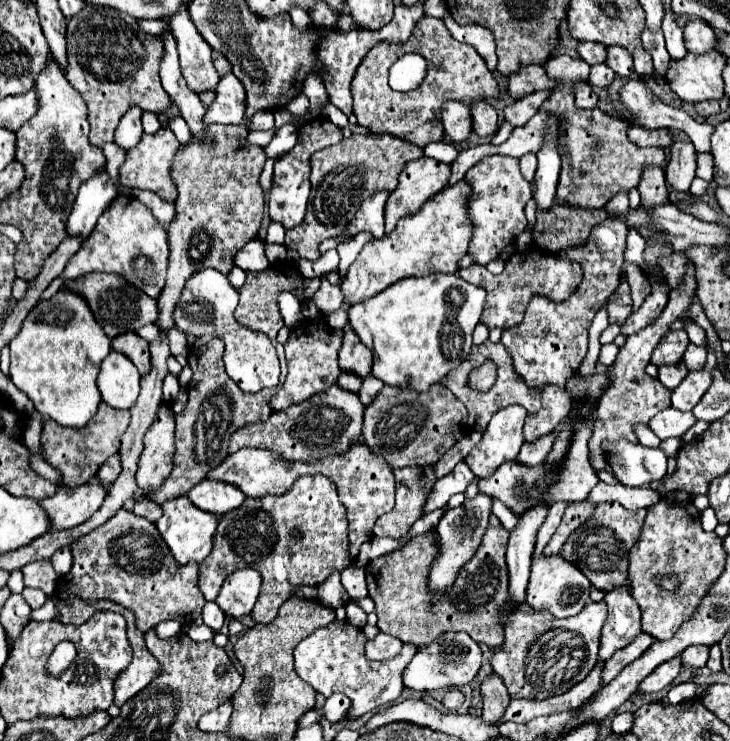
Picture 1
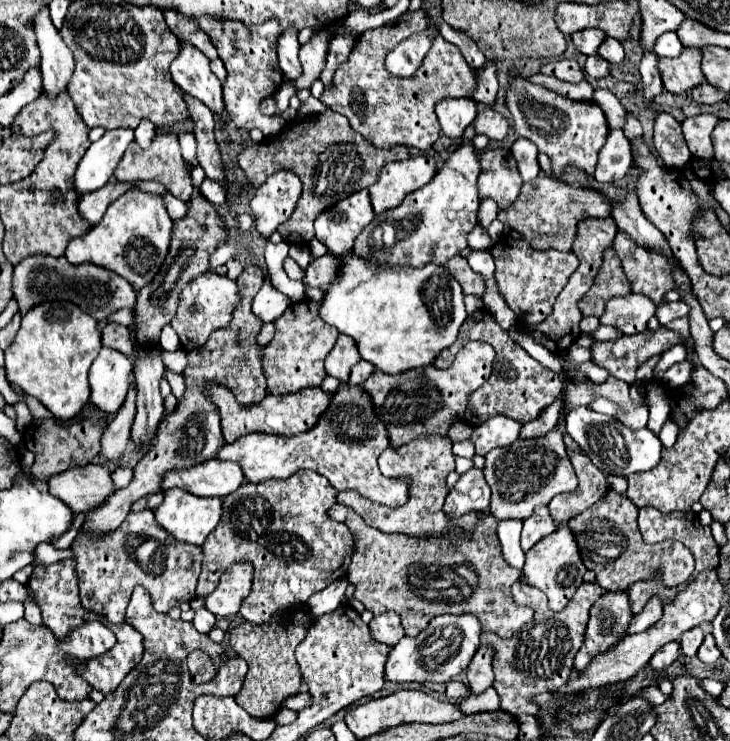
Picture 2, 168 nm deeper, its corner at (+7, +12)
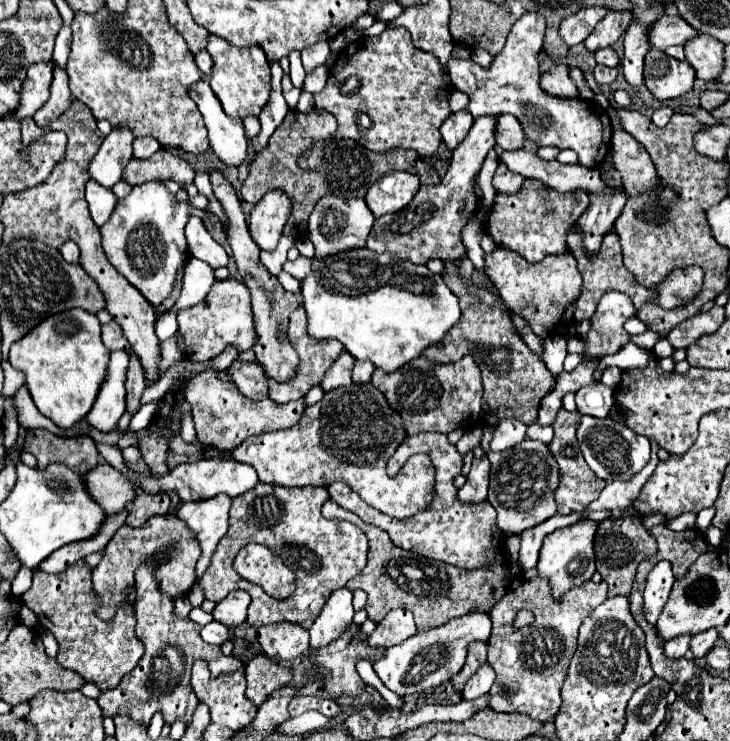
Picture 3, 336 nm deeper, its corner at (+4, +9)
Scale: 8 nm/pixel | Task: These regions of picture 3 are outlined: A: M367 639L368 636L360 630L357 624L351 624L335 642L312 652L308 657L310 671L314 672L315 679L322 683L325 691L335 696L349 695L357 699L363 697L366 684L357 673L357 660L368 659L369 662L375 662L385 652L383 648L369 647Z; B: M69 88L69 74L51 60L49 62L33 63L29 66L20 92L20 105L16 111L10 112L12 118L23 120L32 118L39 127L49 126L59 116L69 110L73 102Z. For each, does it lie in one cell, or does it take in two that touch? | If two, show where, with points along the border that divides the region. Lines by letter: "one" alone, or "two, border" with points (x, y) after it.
A: one
B: two, border (54, 64), (48, 99), (32, 115), (32, 118)

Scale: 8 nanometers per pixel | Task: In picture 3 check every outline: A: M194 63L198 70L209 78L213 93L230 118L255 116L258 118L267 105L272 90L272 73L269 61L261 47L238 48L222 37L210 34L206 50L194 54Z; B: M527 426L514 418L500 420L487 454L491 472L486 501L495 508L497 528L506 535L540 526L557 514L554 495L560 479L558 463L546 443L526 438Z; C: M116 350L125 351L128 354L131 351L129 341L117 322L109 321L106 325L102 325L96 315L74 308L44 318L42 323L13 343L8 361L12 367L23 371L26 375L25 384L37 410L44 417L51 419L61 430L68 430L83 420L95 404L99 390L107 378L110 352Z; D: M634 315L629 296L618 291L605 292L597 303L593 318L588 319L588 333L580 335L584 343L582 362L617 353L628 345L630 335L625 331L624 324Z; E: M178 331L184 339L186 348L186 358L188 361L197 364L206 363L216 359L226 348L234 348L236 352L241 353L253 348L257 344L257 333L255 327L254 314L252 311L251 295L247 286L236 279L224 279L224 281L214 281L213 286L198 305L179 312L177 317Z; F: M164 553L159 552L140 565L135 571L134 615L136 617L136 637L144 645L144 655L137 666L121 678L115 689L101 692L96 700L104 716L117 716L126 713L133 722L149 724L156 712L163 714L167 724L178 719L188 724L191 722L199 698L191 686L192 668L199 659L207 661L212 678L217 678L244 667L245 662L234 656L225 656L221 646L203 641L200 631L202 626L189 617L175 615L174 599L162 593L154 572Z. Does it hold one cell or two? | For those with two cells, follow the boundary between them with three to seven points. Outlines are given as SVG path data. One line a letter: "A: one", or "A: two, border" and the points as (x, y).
A: two, border (206, 49), (212, 61), (209, 77)
B: two, border (525, 438), (508, 449), (490, 450)
C: two, border (101, 323), (101, 341), (109, 352)
D: one
E: one
F: one

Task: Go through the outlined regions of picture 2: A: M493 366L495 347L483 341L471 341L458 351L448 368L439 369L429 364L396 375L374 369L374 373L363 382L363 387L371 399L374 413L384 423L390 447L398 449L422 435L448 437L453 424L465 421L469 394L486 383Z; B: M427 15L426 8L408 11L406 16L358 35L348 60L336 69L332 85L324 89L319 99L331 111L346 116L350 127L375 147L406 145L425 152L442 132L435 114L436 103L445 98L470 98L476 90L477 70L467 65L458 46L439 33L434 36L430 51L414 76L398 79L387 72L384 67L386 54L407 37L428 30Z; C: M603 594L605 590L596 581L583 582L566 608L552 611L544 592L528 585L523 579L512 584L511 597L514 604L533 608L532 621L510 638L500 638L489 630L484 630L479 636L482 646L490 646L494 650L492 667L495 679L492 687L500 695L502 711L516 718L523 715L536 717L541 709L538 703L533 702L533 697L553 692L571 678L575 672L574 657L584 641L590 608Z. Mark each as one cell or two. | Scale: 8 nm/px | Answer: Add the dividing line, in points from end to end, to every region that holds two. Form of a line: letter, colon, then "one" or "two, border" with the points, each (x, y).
A: one
B: one
C: one

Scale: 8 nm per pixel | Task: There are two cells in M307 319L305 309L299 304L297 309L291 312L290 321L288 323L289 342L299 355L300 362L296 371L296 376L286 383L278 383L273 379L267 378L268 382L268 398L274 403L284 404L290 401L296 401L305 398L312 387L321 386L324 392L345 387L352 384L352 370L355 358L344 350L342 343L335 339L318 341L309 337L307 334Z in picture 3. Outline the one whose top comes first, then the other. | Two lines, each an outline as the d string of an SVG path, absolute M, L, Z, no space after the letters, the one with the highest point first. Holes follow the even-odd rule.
M299 304L299 307L291 312L290 321L288 323L288 337L293 348L297 350L300 362L296 376L286 383L278 383L273 381L273 379L267 378L269 389L267 397L272 399L274 403L284 404L305 398L305 394L308 393L312 387L320 386L325 372L331 368L333 362L339 357L340 353L344 351L342 343L339 343L339 341L335 339L318 341L317 339L309 337L306 326L307 319L305 309L302 304Z
M342 351L339 357L333 362L331 368L325 372L323 380L320 383L324 392L345 387L352 384L352 370L355 358L348 354L348 351Z

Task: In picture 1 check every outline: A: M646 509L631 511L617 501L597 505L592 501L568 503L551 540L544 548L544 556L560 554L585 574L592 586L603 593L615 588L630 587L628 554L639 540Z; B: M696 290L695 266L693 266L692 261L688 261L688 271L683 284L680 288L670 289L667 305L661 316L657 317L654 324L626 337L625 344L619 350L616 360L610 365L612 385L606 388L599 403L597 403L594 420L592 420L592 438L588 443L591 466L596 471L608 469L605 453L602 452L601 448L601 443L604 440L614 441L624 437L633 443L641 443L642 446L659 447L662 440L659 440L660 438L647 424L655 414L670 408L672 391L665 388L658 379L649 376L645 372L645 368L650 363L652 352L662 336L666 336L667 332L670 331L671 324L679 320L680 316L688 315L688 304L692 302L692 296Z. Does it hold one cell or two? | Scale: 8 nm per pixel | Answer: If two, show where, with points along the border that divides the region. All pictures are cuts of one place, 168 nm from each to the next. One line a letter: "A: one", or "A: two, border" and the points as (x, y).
A: two, border (597, 505), (591, 517), (567, 538), (558, 551), (559, 553)
B: two, border (646, 425), (637, 424), (633, 428), (638, 442)

